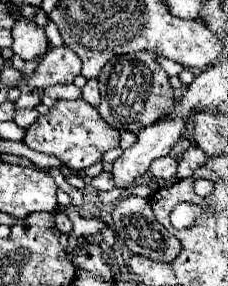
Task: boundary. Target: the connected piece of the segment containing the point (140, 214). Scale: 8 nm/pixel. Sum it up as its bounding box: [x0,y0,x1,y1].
[112,195,182,263]

